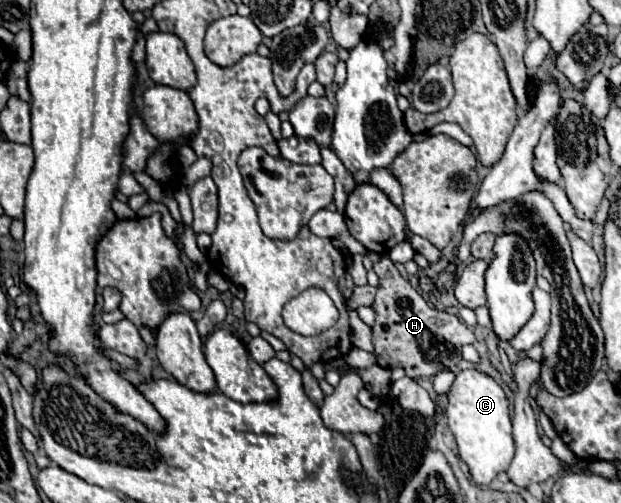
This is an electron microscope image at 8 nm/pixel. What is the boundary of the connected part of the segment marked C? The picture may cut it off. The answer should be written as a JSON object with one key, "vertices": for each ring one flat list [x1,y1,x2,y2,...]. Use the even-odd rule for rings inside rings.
{"vertices":[[480,370,458,372,446,404,448,428,454,432,458,442,458,452,462,460,470,466,472,478,478,484,488,484,500,472,508,470,514,458,514,438,512,438,512,418,508,398,502,386,488,374]]}

